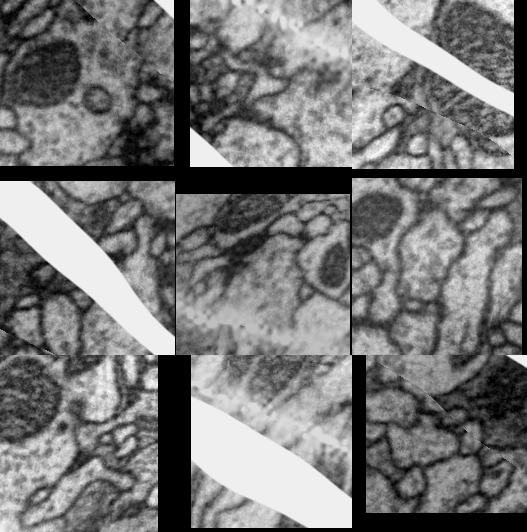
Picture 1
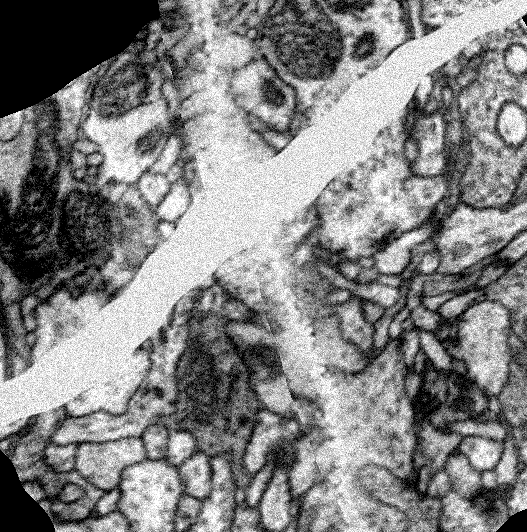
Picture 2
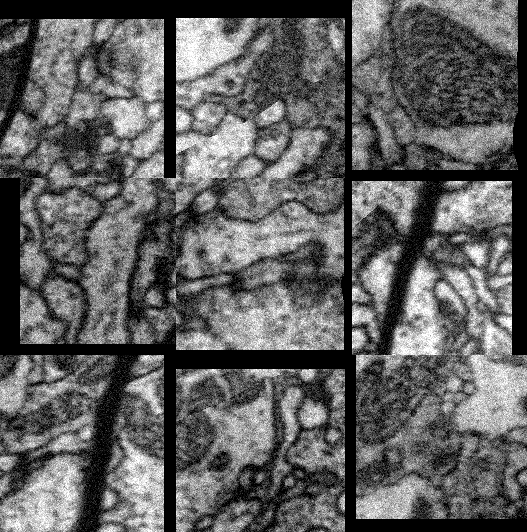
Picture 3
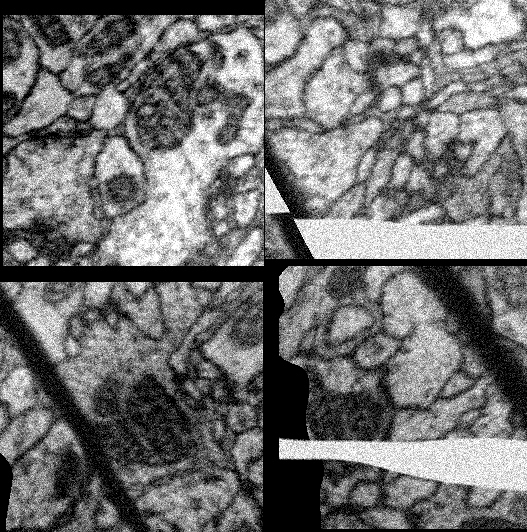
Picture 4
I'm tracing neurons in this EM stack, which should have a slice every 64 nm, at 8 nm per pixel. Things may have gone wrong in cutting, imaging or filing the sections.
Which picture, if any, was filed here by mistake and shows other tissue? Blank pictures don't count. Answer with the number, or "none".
none

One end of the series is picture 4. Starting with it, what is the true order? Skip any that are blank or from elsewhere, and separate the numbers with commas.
4, 2, 3, 1

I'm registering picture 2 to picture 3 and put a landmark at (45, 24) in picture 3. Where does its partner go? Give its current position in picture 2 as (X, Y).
(359, 405)

